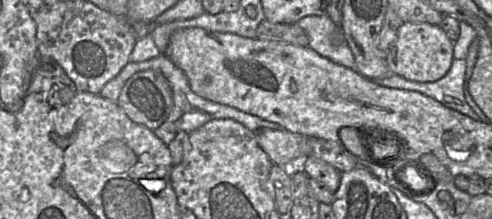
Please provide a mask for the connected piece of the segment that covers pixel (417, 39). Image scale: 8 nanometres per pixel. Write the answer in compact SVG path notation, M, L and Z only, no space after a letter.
M403 22L395 40L387 48L384 60L390 73L416 82L434 82L442 78L450 69L453 44L440 25L425 22Z

